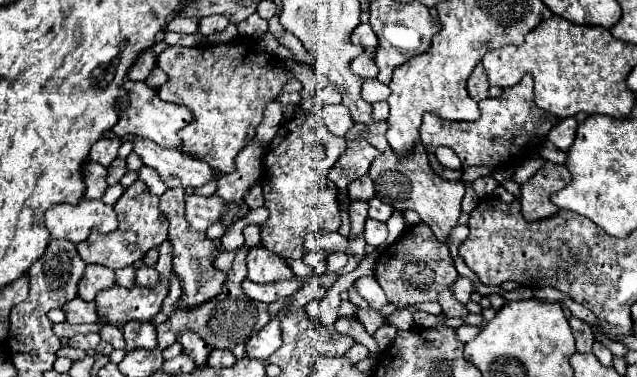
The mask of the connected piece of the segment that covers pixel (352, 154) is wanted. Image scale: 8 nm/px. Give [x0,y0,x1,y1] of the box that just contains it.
[329,126,381,190]

